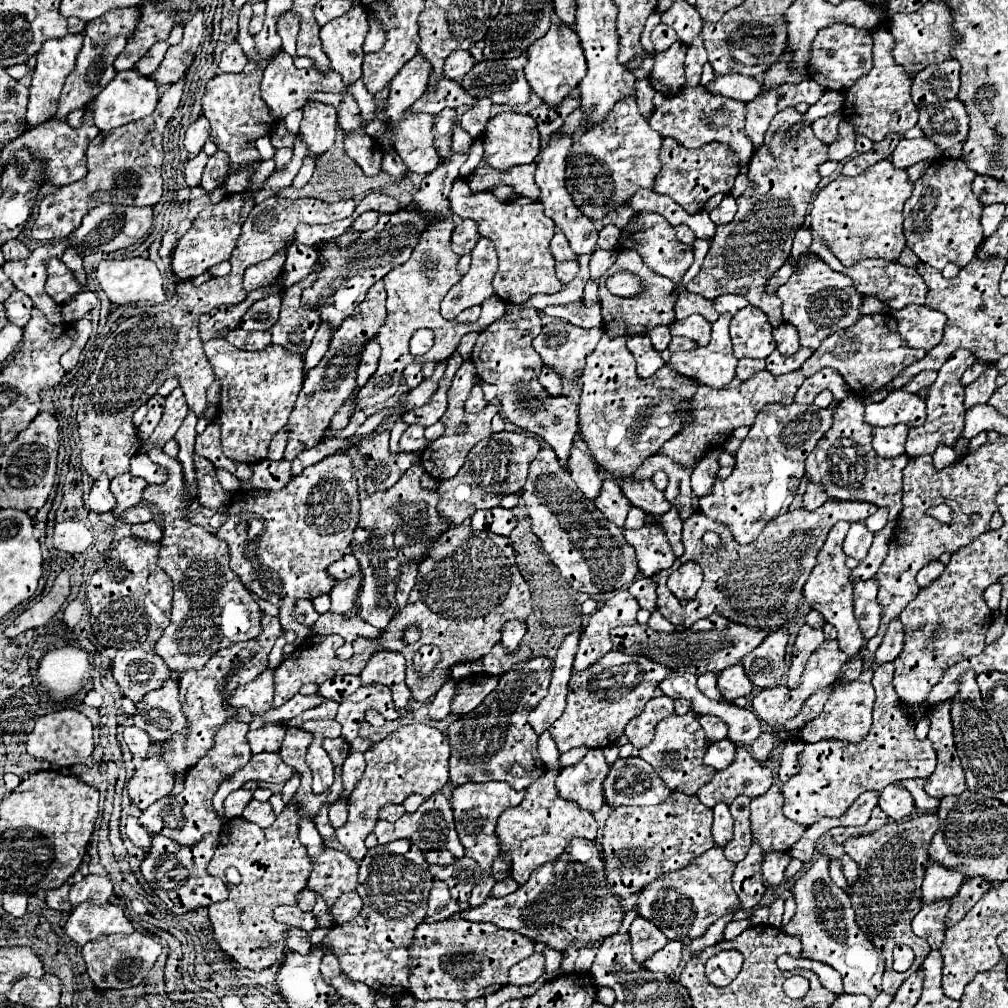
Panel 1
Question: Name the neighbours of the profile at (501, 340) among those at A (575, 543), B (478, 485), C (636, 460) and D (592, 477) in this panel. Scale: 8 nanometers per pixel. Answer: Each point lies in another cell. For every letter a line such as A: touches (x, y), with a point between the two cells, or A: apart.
A: touches (557, 457)
B: touches (533, 435)
C: touches (577, 421)
D: touches (569, 452)

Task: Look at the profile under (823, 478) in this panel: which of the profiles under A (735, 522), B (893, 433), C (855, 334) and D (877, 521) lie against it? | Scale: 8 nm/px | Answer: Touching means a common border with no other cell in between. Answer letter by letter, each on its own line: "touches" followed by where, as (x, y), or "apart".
A: touches (821, 437)
B: touches (876, 451)
C: touches (856, 394)
D: touches (887, 510)

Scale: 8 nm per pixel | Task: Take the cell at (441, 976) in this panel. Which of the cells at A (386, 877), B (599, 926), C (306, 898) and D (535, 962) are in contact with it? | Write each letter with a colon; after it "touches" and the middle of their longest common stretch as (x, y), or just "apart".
A: touches (408, 953)
B: touches (498, 927)
C: apart
D: touches (517, 963)

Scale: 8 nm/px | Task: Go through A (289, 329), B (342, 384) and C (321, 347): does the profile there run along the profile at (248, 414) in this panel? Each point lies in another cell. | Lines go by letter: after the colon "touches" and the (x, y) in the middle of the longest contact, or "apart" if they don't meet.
A: touches (285, 349)
B: touches (296, 398)
C: touches (303, 363)

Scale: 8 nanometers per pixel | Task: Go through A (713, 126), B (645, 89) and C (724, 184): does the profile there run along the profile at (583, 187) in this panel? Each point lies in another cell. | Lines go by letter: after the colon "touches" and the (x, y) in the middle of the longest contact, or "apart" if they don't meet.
A: touches (654, 129)
B: touches (638, 108)
C: touches (660, 163)

